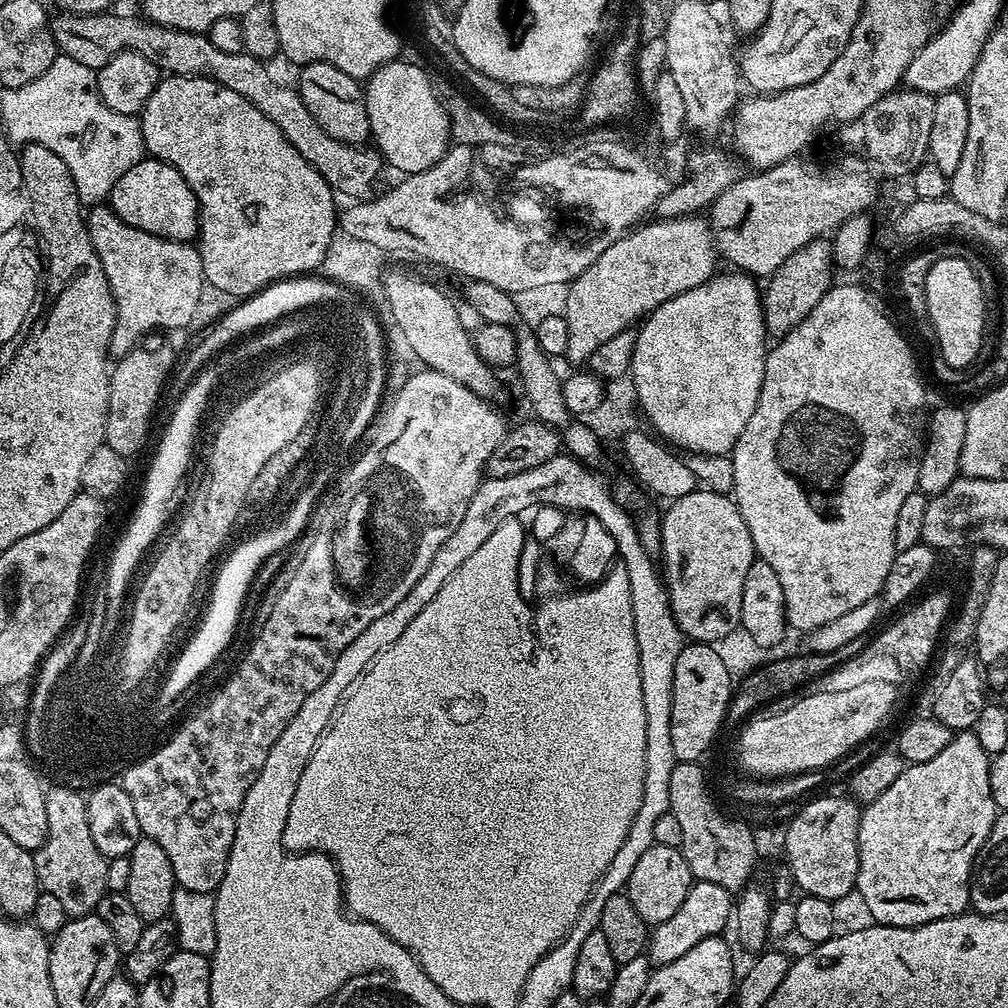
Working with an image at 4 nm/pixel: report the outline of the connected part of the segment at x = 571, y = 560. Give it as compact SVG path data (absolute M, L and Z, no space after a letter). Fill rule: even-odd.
M526 534L518 542L516 547L516 576L512 581L516 586L516 596L520 597L528 613L538 614L538 610L544 609L555 600L567 600L568 597L580 596L580 593L593 592L596 588L615 583L626 572L626 564L620 553L616 553L608 560L606 568L596 578L584 578L576 570L576 556L582 548L580 536L572 534L559 534L552 537L540 537L535 534ZM528 592L528 596L524 596Z

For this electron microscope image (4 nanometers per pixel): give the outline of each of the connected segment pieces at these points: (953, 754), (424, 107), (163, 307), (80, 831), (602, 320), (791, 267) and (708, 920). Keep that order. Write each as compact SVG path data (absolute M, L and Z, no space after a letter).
M975 731L955 733L950 746L946 746L946 750L941 750L936 757L930 758L930 762L908 764L904 772L898 774L894 786L890 786L890 790L886 790L886 794L882 794L873 804L867 805L860 814L860 833L858 834L860 865L858 866L855 891L858 896L860 892L865 906L868 907L869 914L872 915L871 919L875 923L889 924L895 928L917 928L919 924L934 922L951 916L961 916L963 912L969 911L972 864L976 860L978 850L986 842L997 815L998 809L994 802L994 794L990 794L990 756L989 753L982 750Z
M404 58L383 64L373 76L368 77L364 97L366 114L370 118L371 139L379 155L387 163L389 160L400 174L425 172L444 157L450 147L448 112L436 108L428 73L421 65L419 68L416 64L407 64Z
M108 206L89 207L86 223L90 242L102 262L102 270L106 270L106 282L116 300L116 321L114 334L110 334L109 357L125 356L143 341L140 339L147 332L152 332L155 328L168 328L171 324L178 324L184 328L197 319L198 298L201 297L202 288L206 283L199 247L183 240L164 240L161 236L138 230L122 222L122 218L118 218L118 214L114 214Z
M63 786L49 787L46 793L46 817L49 829L46 830L45 841L34 852L36 877L40 879L40 887L60 903L65 917L95 913L98 902L108 891L106 882L108 860L98 850L98 846L94 846L94 837L90 835L90 818L85 793Z
M703 215L653 220L653 224L641 223L614 242L614 246L567 285L568 297L564 300L562 315L566 318L566 326L570 326L566 360L572 366L583 365L602 342L610 342L614 334L629 331L662 302L707 284L717 275L716 242L709 221Z
M821 238L802 246L802 250L794 250L794 254L790 254L790 258L786 258L782 266L778 266L776 273L767 277L768 289L763 289L762 299L764 325L769 337L779 338L790 334L790 330L794 330L808 317L810 310L814 310L814 306L822 302L828 289L833 287L832 270L834 271L832 245L827 239Z
M697 880L686 894L682 906L678 906L678 911L671 918L666 918L666 922L655 925L651 929L646 955L649 961L656 966L674 962L674 958L686 954L686 950L690 950L693 946L698 946L698 942L711 936L720 936L727 924L729 927L733 916L733 893L727 892L722 886L718 886L718 882Z

